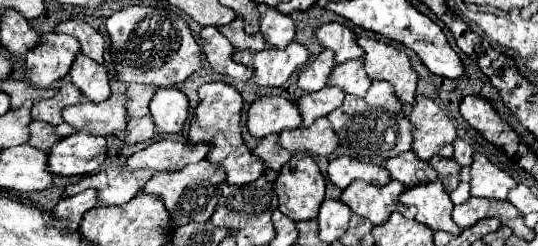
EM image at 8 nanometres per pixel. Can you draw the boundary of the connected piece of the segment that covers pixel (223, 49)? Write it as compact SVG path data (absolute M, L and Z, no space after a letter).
M206 26L200 32L200 38L202 38L202 50L204 50L210 66L214 68L214 72L226 74L226 76L232 76L238 80L250 80L254 76L252 68L246 68L244 64L236 64L232 60L234 48L220 34L220 30L216 26Z

